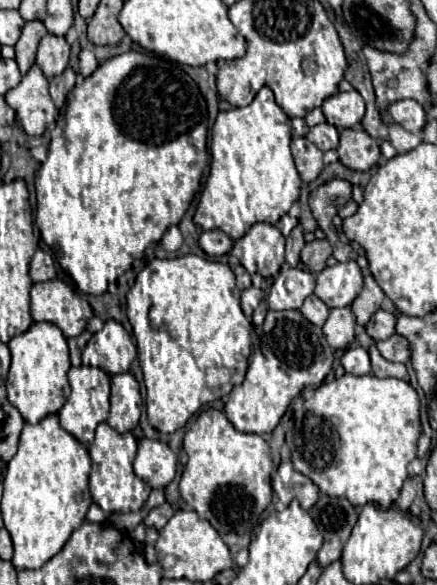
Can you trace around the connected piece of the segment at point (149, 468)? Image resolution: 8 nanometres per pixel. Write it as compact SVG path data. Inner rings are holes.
M141 439L133 469L135 475L139 475L139 479L143 479L149 487L165 489L175 477L177 457L165 443Z

